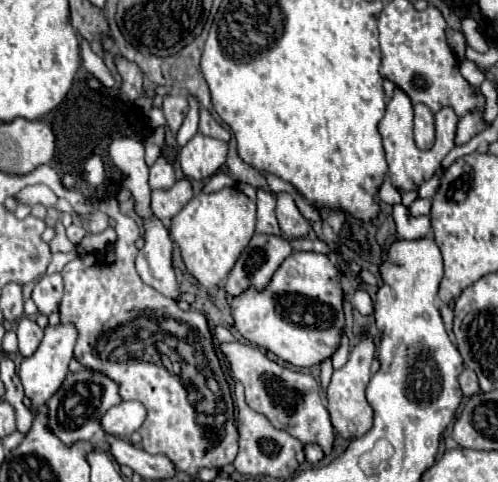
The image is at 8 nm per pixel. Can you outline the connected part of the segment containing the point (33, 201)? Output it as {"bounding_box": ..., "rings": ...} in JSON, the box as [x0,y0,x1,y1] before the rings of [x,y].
{"bounding_box":[13,185,57,207],"rings":[[[29,185],[29,187],[23,187],[13,197],[15,197],[15,201],[19,205],[37,205],[37,203],[43,203],[45,207],[53,207],[55,201],[57,201],[55,193],[49,187],[45,187],[45,185]]]}

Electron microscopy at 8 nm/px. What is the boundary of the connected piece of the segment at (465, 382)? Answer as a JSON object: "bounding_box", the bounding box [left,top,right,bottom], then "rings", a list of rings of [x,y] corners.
{"bounding_box":[459,367,481,397],"rings":[[[469,367],[463,369],[463,373],[461,373],[461,377],[459,377],[459,385],[461,385],[461,391],[463,391],[465,397],[473,397],[475,393],[481,391],[481,389],[479,389],[479,383],[477,383],[475,371],[469,369]]]}

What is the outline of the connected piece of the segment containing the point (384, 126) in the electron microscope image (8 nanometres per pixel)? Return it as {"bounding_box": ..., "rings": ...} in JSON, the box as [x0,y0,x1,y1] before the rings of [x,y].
{"bounding_box":[379,87,459,191],"rings":[[[395,87],[393,97],[387,103],[385,117],[379,123],[379,133],[383,139],[387,163],[389,163],[389,177],[393,185],[401,191],[411,191],[419,187],[423,181],[427,181],[439,167],[443,157],[455,147],[455,131],[457,131],[459,117],[451,107],[443,107],[439,113],[435,113],[435,125],[437,125],[437,141],[429,151],[421,151],[413,141],[413,103],[405,95],[405,91]]]}

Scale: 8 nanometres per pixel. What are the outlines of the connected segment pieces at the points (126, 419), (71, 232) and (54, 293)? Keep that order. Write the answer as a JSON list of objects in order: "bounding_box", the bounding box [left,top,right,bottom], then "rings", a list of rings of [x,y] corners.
[{"bounding_box":[101,401,145,439],"rings":[[[123,401],[115,407],[111,407],[103,419],[101,419],[101,425],[103,425],[103,431],[111,433],[111,435],[117,435],[121,439],[129,439],[135,431],[139,431],[139,427],[143,425],[145,421],[145,407],[137,401]]]},{"bounding_box":[67,225,87,245],"rings":[[[71,225],[71,227],[67,227],[67,237],[69,237],[69,241],[73,245],[79,245],[85,235],[87,235],[87,229],[83,225]]]},{"bounding_box":[33,273,63,315],"rings":[[[59,273],[43,275],[33,287],[33,301],[39,307],[39,313],[43,315],[57,311],[61,295],[63,295],[63,279]]]}]

